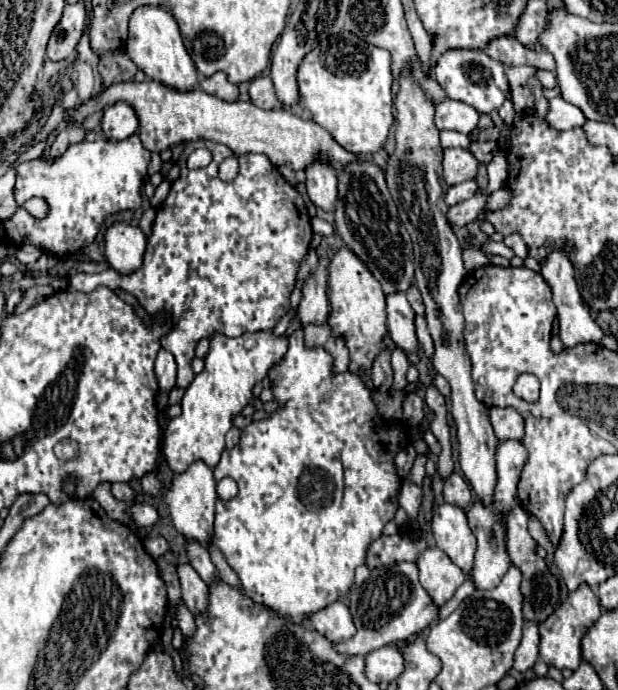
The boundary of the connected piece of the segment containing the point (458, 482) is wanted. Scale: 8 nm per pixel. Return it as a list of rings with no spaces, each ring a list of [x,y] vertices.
[[[452,473],[452,477],[444,483],[444,501],[456,507],[470,507],[470,503],[474,501],[470,485],[466,483],[466,479],[458,473]]]

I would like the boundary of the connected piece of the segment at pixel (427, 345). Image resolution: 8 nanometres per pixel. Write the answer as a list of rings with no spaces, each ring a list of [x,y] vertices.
[[[416,317],[416,335],[418,335],[418,341],[420,341],[420,347],[424,349],[426,357],[432,359],[434,355],[434,345],[432,345],[432,337],[428,333],[428,327],[426,327],[426,321],[422,317]]]

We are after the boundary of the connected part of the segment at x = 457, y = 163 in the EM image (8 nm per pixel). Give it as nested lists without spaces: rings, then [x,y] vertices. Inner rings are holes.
[[[444,149],[444,177],[448,185],[474,179],[478,167],[480,163],[470,149]]]

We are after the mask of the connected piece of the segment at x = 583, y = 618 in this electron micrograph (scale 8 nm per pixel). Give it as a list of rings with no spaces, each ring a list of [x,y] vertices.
[[[582,585],[580,589],[568,595],[568,599],[558,611],[554,611],[544,623],[540,623],[540,659],[544,659],[544,663],[550,667],[576,671],[578,665],[582,663],[582,639],[598,619],[600,619],[598,597],[592,593],[590,587]]]

